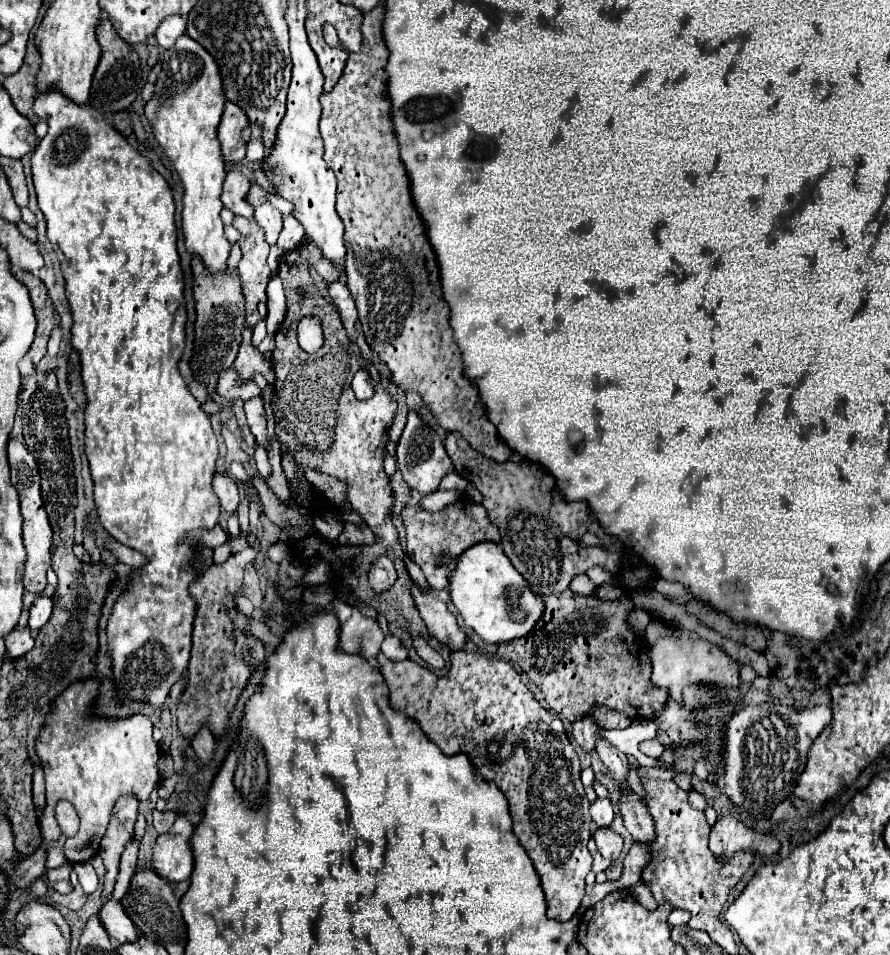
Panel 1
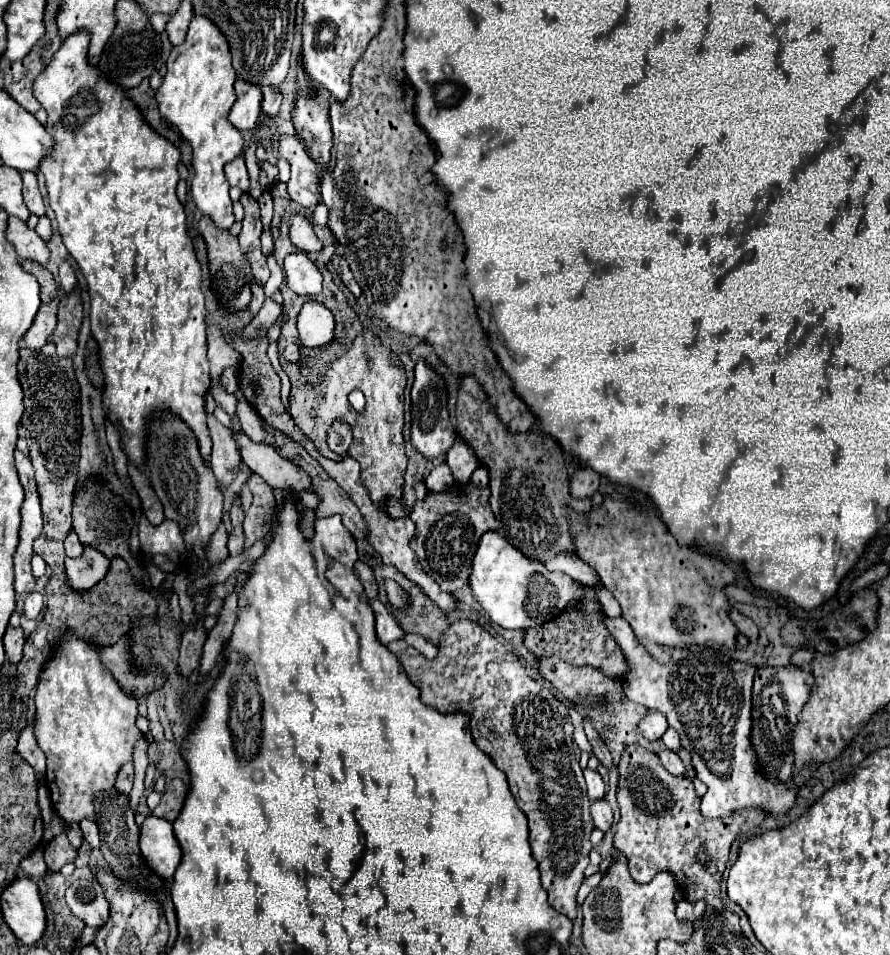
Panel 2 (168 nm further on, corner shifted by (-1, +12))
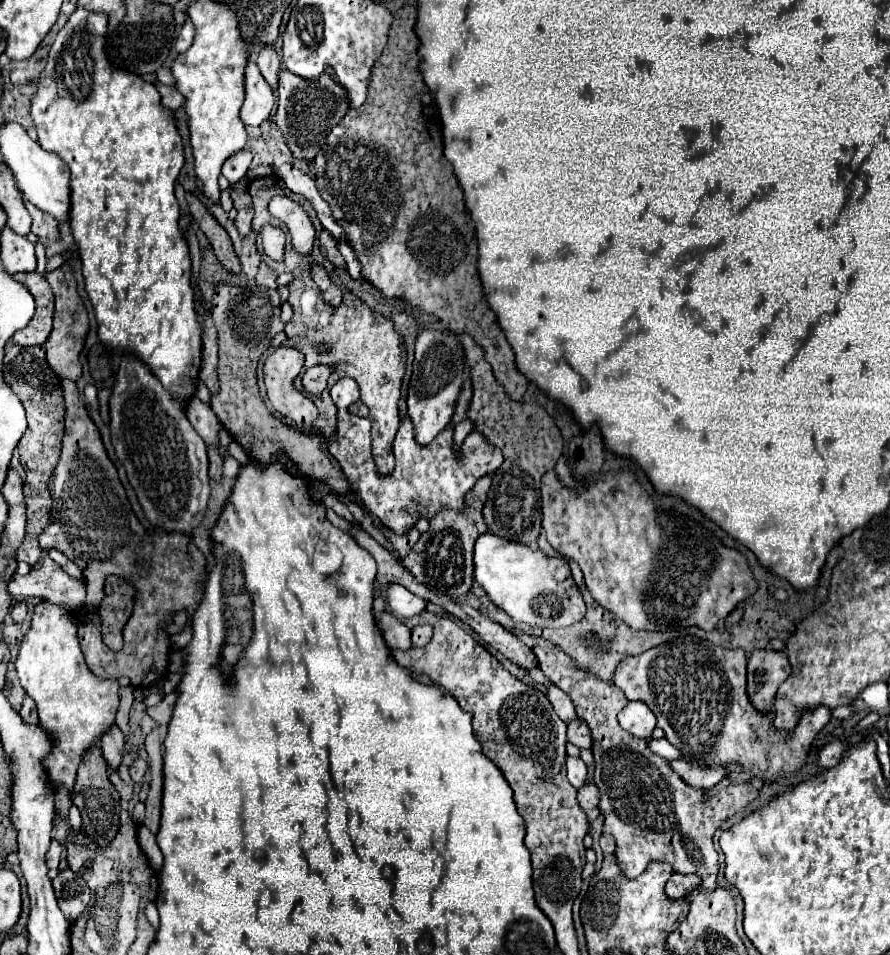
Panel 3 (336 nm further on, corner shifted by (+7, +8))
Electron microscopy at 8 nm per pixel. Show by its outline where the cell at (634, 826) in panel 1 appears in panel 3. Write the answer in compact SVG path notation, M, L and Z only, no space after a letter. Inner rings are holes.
M575 720L567 724L567 740L573 742L577 748L591 748L591 732L585 720Z

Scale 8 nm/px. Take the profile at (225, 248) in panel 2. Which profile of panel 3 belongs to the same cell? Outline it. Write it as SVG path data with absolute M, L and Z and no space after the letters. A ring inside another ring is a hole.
M187 194L187 202L189 202L189 212L191 212L193 220L199 224L199 228L209 238L209 242L211 242L211 246L215 250L215 256L219 258L219 262L227 270L239 274L241 272L241 262L239 262L237 254L233 252L233 244L231 244L231 238L225 232L225 228L213 218L213 214L201 204L199 198L195 198L193 194Z

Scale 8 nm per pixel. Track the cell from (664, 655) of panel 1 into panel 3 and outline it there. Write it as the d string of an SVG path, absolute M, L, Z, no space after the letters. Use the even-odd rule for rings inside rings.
M551 470L541 480L541 496L543 530L551 546L581 566L585 586L595 602L635 630L669 632L693 624L703 630L713 630L719 620L725 620L733 608L757 590L749 560L739 550L723 546L709 528L693 518L691 510L657 506L629 470L607 472L599 480L587 482L583 490L563 486L555 470Z

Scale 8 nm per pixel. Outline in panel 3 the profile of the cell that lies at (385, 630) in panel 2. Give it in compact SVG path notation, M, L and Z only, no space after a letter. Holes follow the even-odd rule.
M385 612L377 618L377 624L383 628L385 642L391 650L409 650L409 648L413 648L411 628L401 618L395 618L393 614Z

